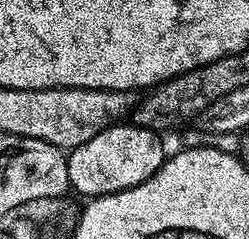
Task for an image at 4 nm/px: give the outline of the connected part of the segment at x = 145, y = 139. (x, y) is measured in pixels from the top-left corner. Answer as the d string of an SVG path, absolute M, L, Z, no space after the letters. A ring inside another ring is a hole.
M124 124L106 126L102 132L90 136L86 144L78 144L78 148L67 151L67 185L71 189L73 186L78 193L85 194L85 199L101 198L103 194L117 194L134 188L150 180L150 176L164 167L164 142L157 131L135 124L120 125Z

